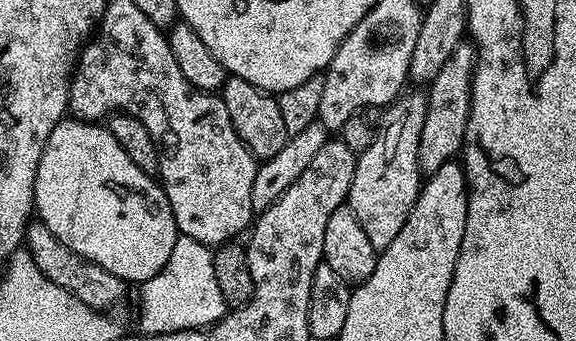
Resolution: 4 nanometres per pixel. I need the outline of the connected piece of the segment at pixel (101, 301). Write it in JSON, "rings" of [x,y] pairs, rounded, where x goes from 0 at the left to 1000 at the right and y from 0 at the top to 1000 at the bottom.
{"rings":[[[59,648],[50,657],[43,677],[43,721],[49,727],[56,765],[63,765],[63,789],[90,824],[90,836],[104,836],[125,871],[146,883],[161,912],[179,918],[196,915],[196,900],[205,900],[219,877],[222,833],[219,821],[188,801],[174,777],[139,754],[139,742],[125,742],[118,718],[111,718],[97,692],[82,672],[71,648]]]}

